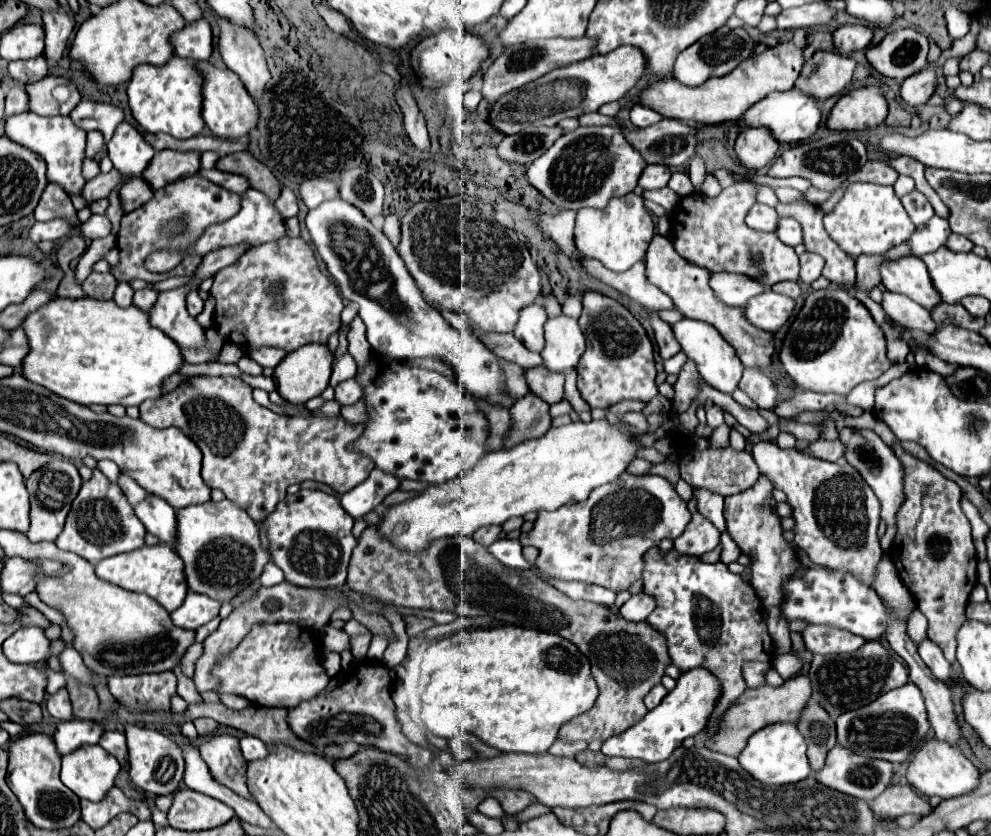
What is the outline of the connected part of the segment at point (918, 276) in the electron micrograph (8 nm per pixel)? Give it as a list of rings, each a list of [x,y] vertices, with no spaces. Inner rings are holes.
[[[916,256],[884,260],[880,264],[880,278],[888,290],[912,296],[912,300],[924,308],[934,308],[940,302],[940,296],[936,296],[936,290],[928,280],[924,262]]]

